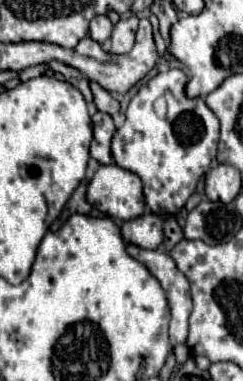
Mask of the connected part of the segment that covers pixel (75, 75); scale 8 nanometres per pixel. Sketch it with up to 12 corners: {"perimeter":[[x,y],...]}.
{"perimeter":[[51,61],[55,73],[83,93],[87,103],[93,103],[89,79],[81,71]]}

